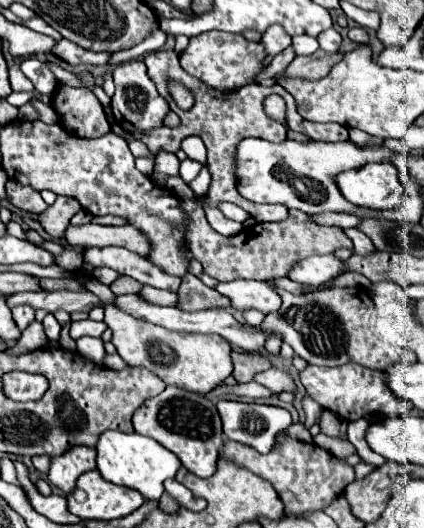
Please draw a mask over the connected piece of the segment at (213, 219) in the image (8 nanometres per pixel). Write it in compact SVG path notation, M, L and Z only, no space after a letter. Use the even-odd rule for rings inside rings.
M159 50L147 55L144 59L146 67L148 67L148 73L152 77L152 81L156 83L158 91L166 97L170 95L168 91L168 83L176 81L184 87L188 87L188 91L194 95L194 107L184 111L176 105L176 101L172 99L170 101L170 109L176 111L182 119L182 125L176 128L167 128L165 126L154 129L148 132L127 132L122 129L119 124L112 125L111 129L116 135L126 135L128 139L142 139L148 149L152 153L158 153L160 149L166 149L170 153L176 153L180 149L180 141L188 135L198 135L204 139L206 143L206 149L208 149L208 159L206 159L206 167L210 169L212 173L212 185L210 185L210 191L206 193L206 219L210 223L212 229L216 229L220 235L237 235L242 231L242 223L234 220L226 219L218 209L216 209L216 203L218 201L232 201L236 205L240 205L244 211L248 211L258 223L264 223L264 221L284 221L288 217L288 209L284 205L260 205L260 203L252 203L244 197L240 197L240 193L237 191L235 177L235 151L236 145L248 137L260 137L260 139L268 139L272 143L282 143L286 139L286 131L292 129L292 131L298 131L298 133L304 133L306 137L314 139L314 141L344 141L348 139L348 129L342 127L342 125L336 125L336 123L312 123L312 121L304 121L296 109L296 101L294 97L282 89L282 85L272 85L272 87L262 87L262 85L246 85L238 91L216 91L208 85L204 85L202 81L190 77L182 67L180 67L179 55L174 50ZM272 93L278 93L284 101L286 101L286 123L280 123L280 121L272 121L266 111L264 111L264 99Z

